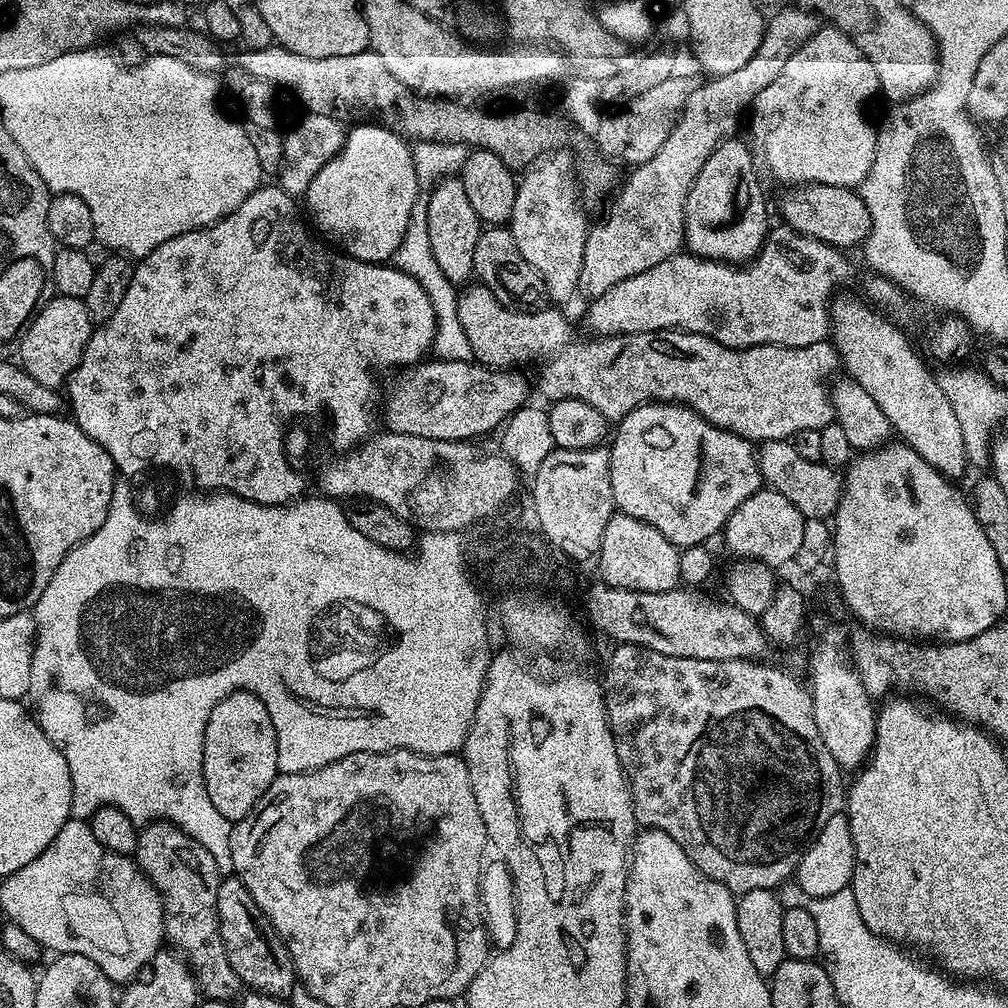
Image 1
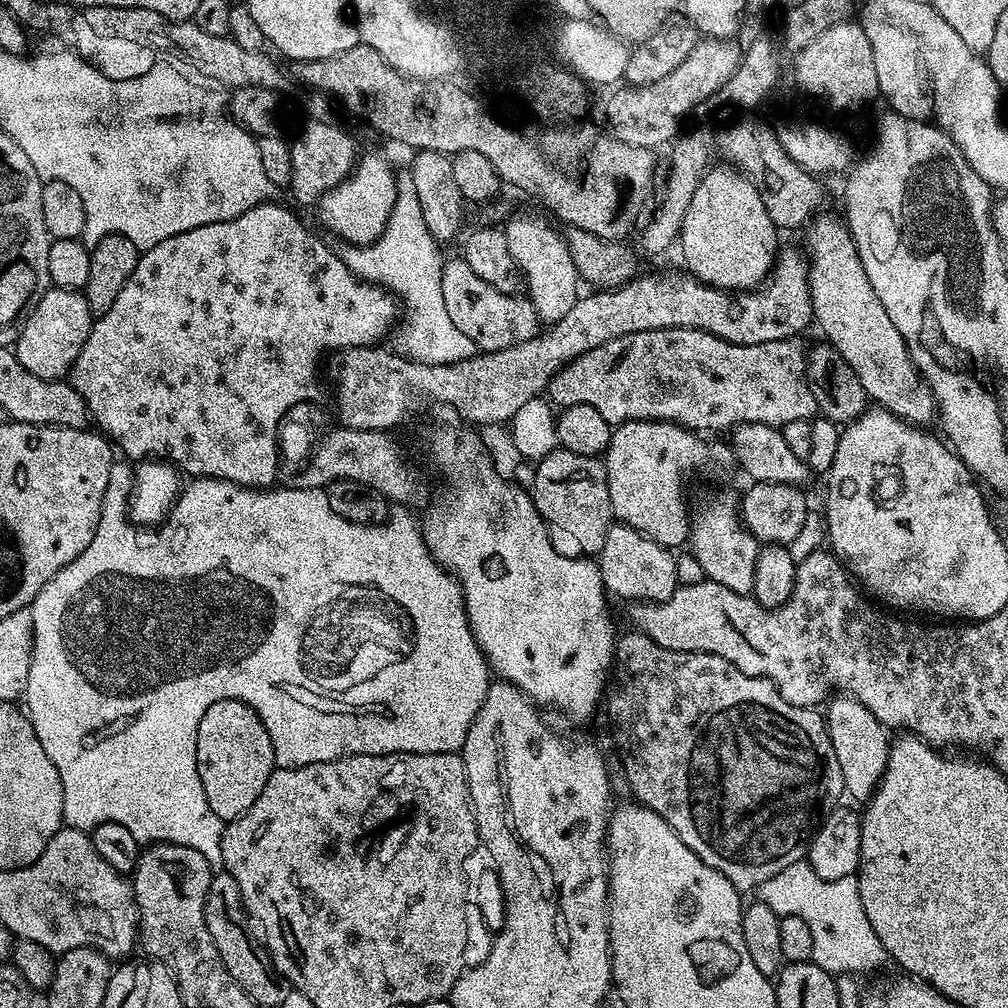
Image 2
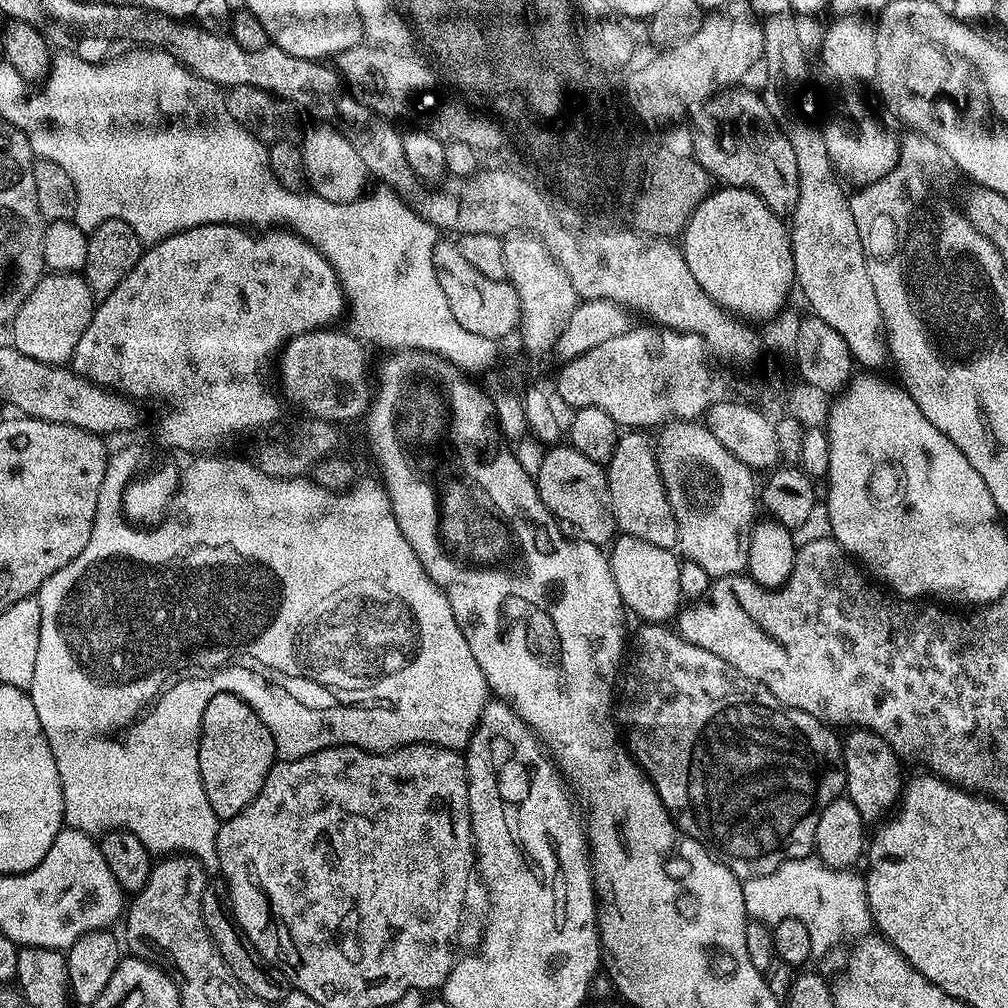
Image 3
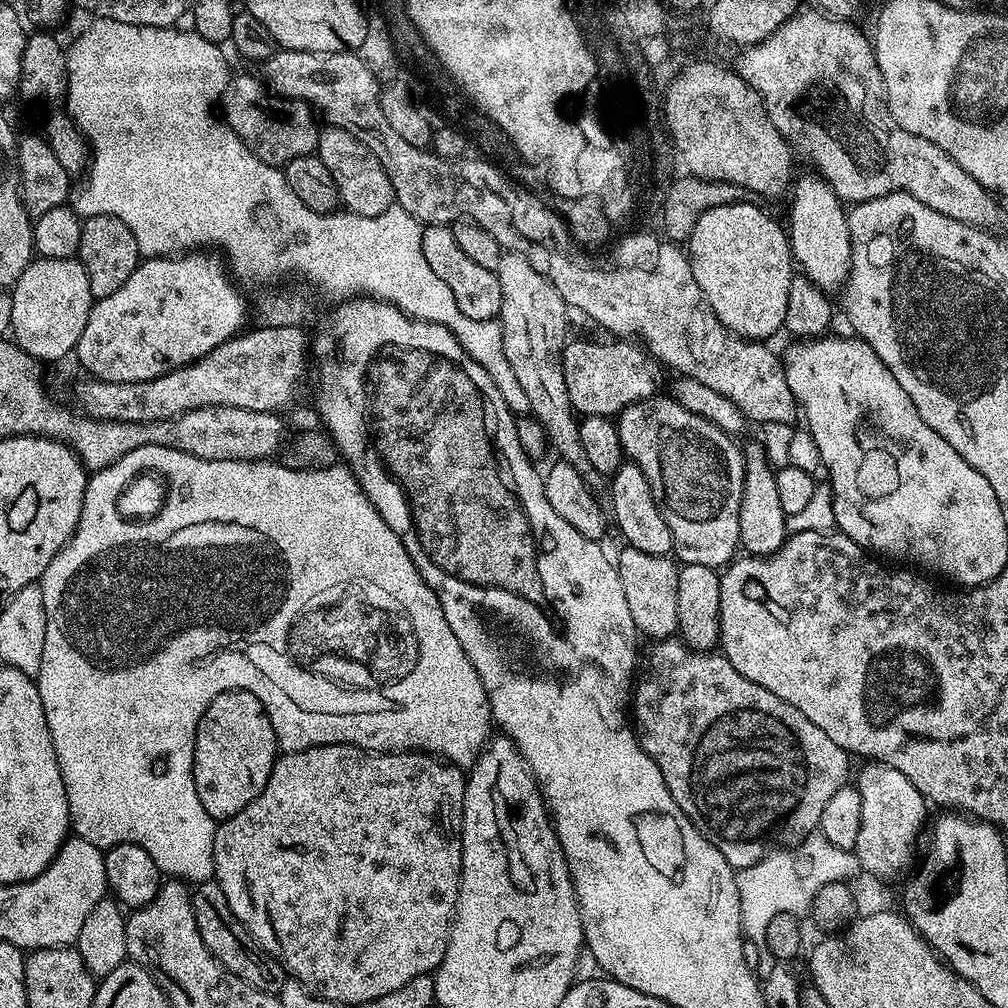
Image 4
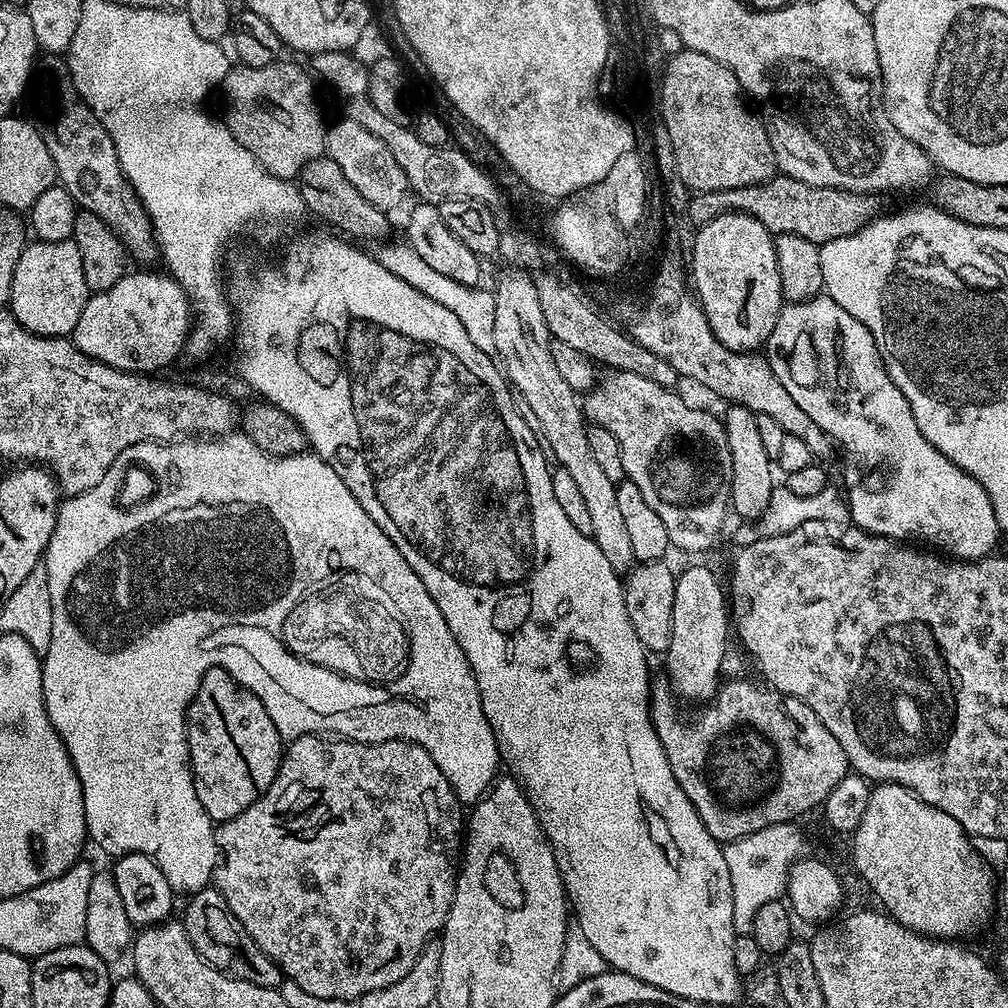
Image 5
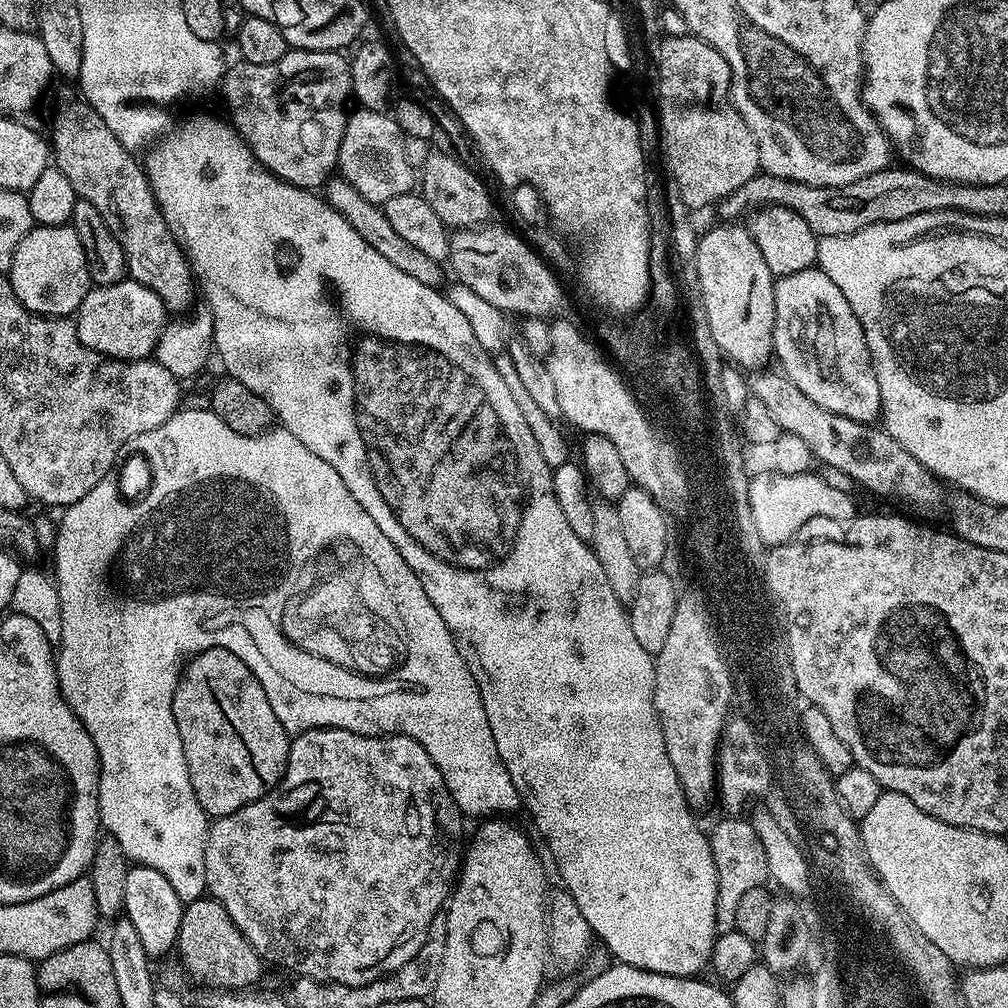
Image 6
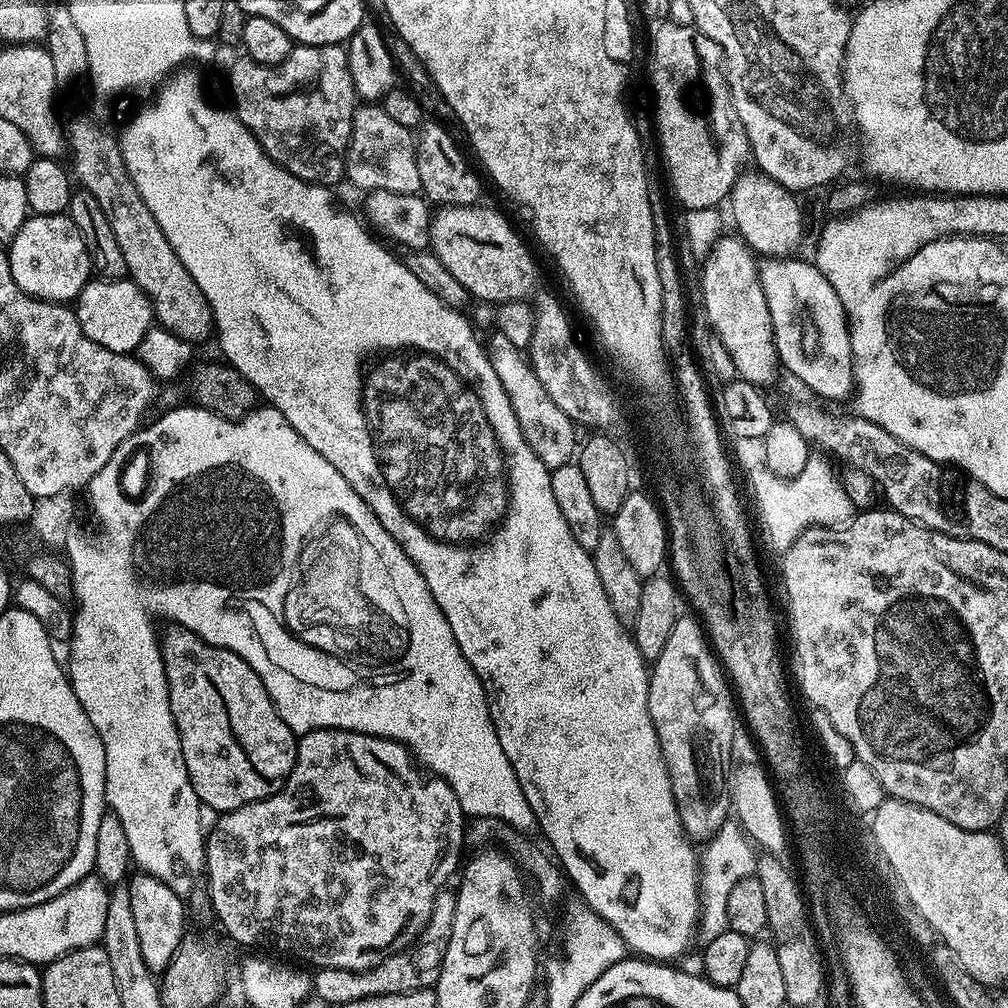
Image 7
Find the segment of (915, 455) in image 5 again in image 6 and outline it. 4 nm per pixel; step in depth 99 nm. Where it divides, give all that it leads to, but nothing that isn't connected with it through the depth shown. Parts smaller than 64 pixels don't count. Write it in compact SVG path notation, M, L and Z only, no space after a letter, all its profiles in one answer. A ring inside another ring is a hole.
M819 267L776 280L776 329L774 356L784 375L826 410L871 425L881 419L878 378L866 346L866 338L850 302Z

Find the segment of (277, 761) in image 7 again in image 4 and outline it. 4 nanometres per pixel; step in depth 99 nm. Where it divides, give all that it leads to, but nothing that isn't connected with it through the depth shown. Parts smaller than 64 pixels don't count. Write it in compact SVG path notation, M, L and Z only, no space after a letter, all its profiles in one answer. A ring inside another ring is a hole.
M220 692L196 728L192 773L198 802L212 820L228 820L262 794L277 759L274 726L262 702L252 692Z

